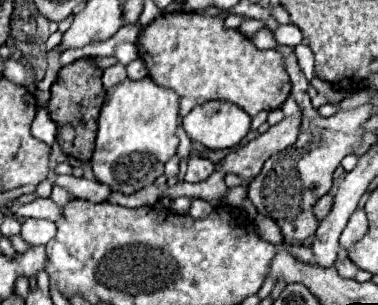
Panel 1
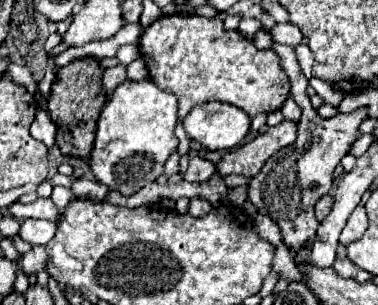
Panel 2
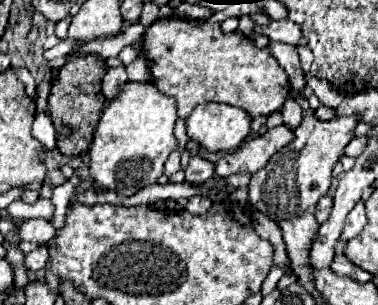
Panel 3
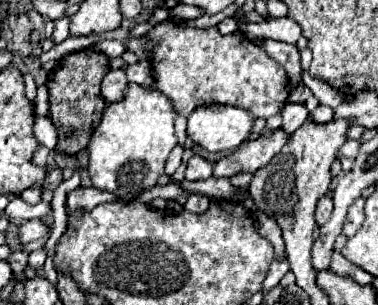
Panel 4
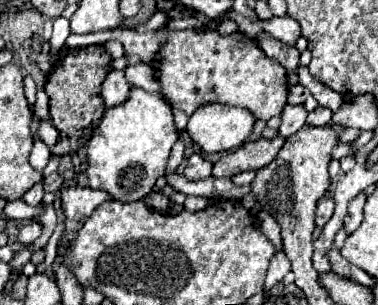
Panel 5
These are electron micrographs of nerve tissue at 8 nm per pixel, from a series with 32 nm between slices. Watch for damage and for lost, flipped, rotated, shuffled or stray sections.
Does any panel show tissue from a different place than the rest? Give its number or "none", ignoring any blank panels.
none

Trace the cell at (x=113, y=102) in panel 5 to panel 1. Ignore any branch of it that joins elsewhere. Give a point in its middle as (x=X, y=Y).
(x=115, y=75)

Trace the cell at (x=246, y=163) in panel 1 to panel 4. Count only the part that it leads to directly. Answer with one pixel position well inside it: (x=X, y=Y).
(x=255, y=155)

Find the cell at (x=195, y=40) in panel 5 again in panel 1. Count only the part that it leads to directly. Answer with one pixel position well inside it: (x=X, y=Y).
(x=196, y=55)

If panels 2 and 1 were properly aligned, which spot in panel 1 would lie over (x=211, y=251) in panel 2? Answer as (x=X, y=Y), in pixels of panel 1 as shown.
(x=211, y=251)

